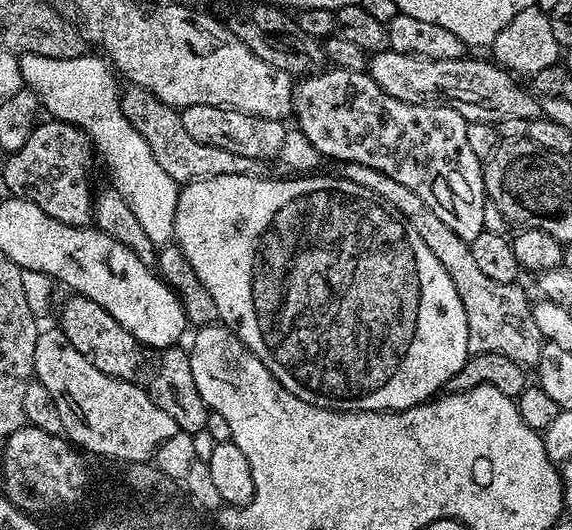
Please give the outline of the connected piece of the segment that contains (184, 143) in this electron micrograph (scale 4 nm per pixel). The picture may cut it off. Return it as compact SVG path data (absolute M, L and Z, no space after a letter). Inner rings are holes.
M129 84L122 87L119 95L125 117L135 126L135 130L139 130L139 134L143 134L143 142L147 142L147 146L151 146L151 154L155 154L155 162L159 162L159 166L163 166L163 170L167 170L167 174L171 174L178 185L184 186L192 180L206 180L223 174L260 176L266 171L264 160L243 158L243 154L231 154L231 150L219 150L219 146L203 146L195 142L195 138L191 138L183 126L180 111L155 98L141 85Z

